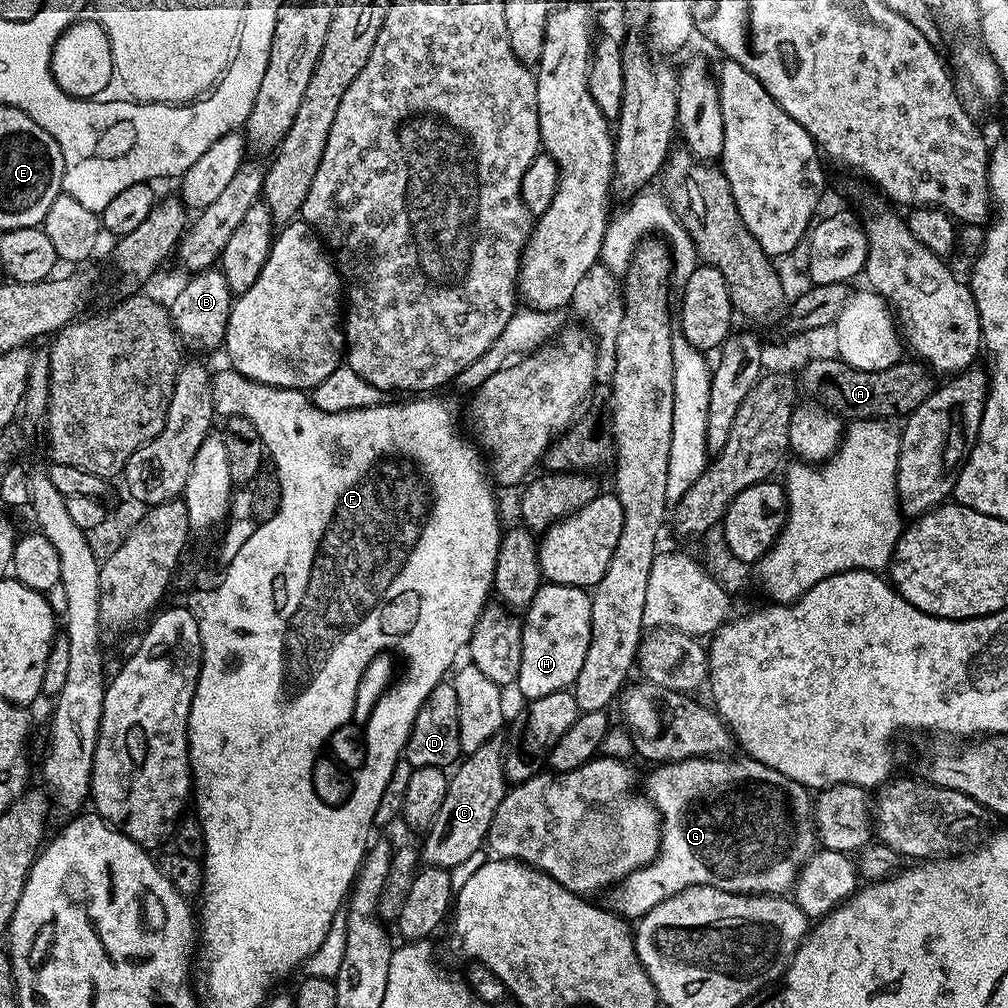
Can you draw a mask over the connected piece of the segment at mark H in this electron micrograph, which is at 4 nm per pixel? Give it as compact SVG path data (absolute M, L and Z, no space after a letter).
M542 584L522 616L522 662L514 685L525 701L571 689L590 646L591 593L580 587Z

